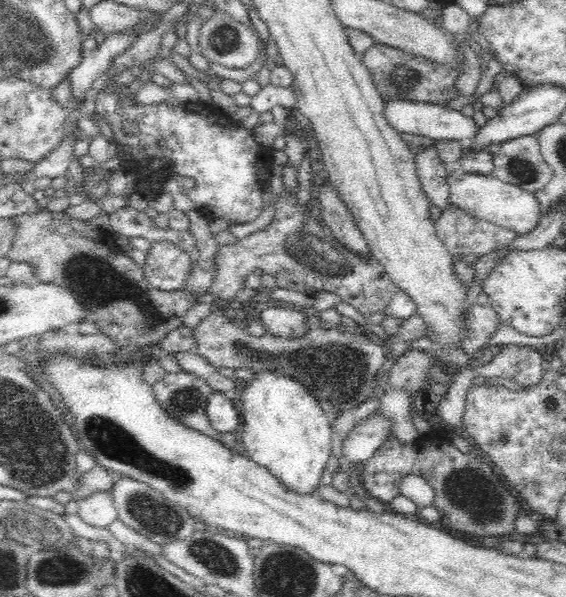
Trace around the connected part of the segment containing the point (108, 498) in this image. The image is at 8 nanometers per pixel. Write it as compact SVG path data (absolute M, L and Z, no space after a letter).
M95 491L92 495L82 498L77 502L80 519L92 527L106 528L118 520L113 497L110 491Z

